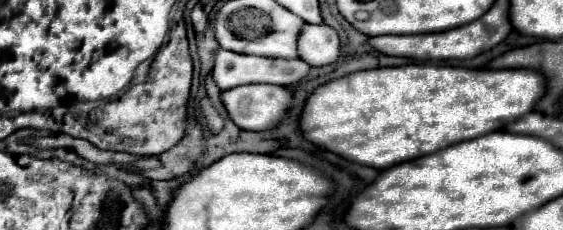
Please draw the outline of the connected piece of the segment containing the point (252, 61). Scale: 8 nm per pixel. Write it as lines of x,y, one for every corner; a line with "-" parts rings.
219,49
213,57
213,81
217,87
227,89
227,87
239,87
239,85
249,85
249,83
271,83
271,85
297,85
301,83
309,73
309,65
301,59
271,59
271,57
257,57
257,55
243,55
227,49

